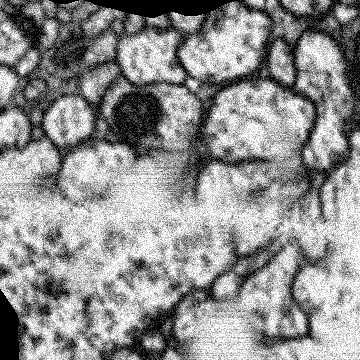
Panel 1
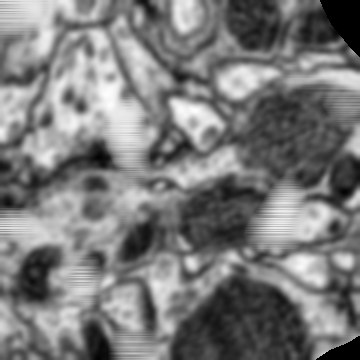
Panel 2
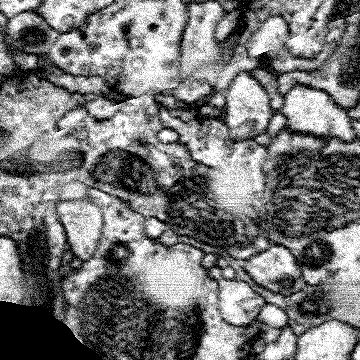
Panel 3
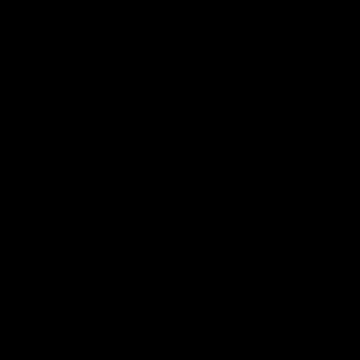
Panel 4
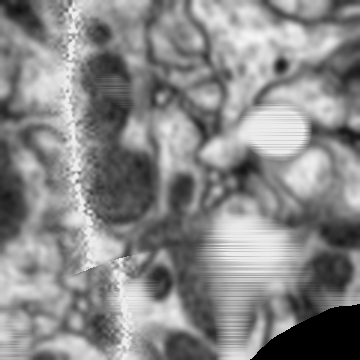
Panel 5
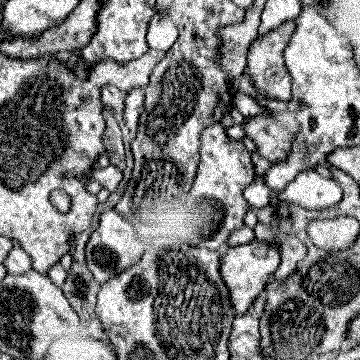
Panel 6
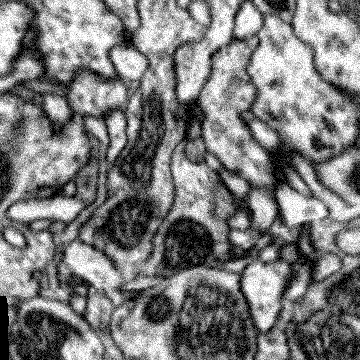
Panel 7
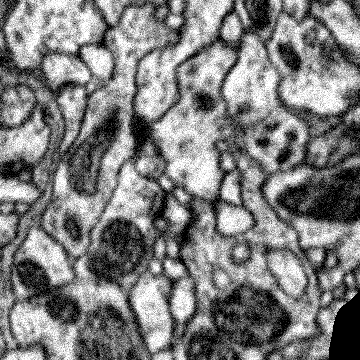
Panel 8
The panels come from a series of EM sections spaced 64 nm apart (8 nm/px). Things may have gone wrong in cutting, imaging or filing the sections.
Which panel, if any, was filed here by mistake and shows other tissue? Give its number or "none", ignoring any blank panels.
1

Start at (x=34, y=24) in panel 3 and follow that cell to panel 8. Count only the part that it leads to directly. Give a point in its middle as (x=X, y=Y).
(x=259, y=4)

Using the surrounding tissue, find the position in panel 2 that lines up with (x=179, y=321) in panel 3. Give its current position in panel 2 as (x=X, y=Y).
(x=277, y=316)

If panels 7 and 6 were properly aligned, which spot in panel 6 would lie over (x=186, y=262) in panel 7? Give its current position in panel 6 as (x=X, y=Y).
(x=201, y=236)

